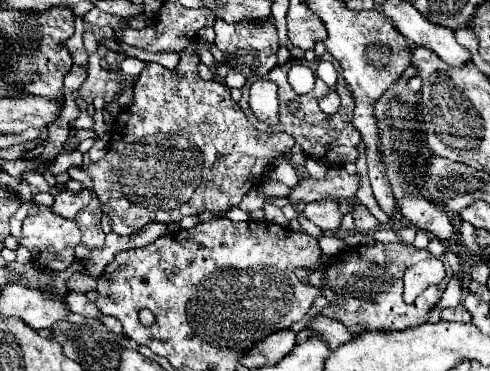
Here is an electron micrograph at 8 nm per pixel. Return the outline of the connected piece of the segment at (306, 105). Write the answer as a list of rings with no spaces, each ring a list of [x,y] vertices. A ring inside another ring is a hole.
[[[291,58],[289,62],[275,66],[275,68],[265,76],[267,80],[271,80],[271,82],[275,82],[275,84],[279,86],[279,124],[277,124],[277,132],[285,132],[285,134],[293,136],[295,142],[303,148],[303,152],[305,152],[307,156],[311,156],[311,158],[323,162],[325,166],[343,166],[343,164],[347,164],[347,162],[355,162],[357,156],[359,156],[359,150],[357,150],[357,148],[359,148],[359,140],[361,140],[361,138],[359,138],[359,132],[357,132],[357,130],[353,128],[353,124],[351,124],[351,120],[353,120],[353,110],[355,110],[355,100],[353,100],[353,96],[351,96],[351,90],[347,88],[347,82],[343,80],[343,74],[339,72],[337,94],[341,96],[341,110],[339,110],[335,116],[325,116],[325,114],[319,110],[319,100],[329,92],[329,88],[327,88],[327,84],[317,76],[317,64],[319,64],[319,60],[309,62],[303,60],[303,58],[299,58],[299,60]],[[293,64],[303,64],[303,66],[311,68],[315,76],[313,92],[303,94],[303,96],[297,96],[297,94],[293,92],[293,88],[291,88],[289,82],[287,82],[287,70],[289,70]],[[289,100],[299,100],[299,102],[301,102],[301,108],[299,108],[297,112],[293,112],[293,114],[287,110]]]

